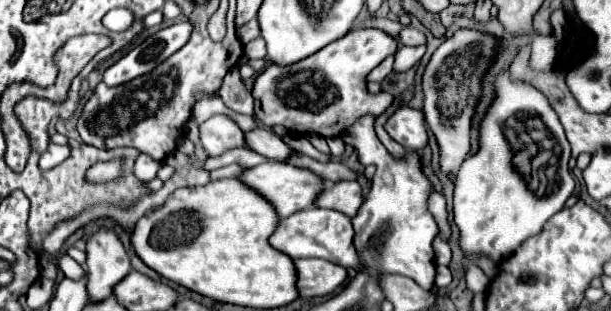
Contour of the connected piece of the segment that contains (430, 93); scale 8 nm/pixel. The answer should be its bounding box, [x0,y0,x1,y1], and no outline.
[423,29,495,177]

